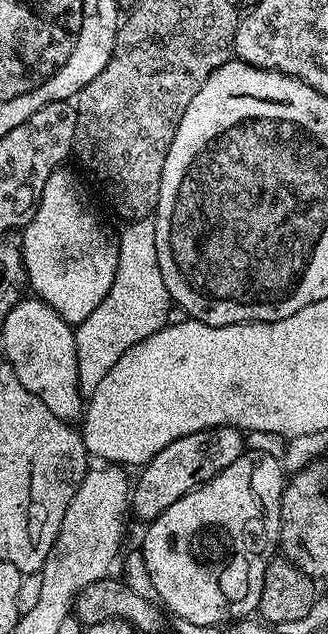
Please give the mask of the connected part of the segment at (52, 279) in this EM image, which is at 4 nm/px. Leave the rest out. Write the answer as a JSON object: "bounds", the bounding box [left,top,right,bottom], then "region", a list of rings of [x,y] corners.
{"bounds":[20,168,118,324],"region":[[[59,168],[48,176],[42,198],[21,231],[20,245],[29,289],[66,322],[77,324],[88,320],[96,304],[108,296],[116,278],[118,244],[90,207],[81,180],[66,169]]]}

